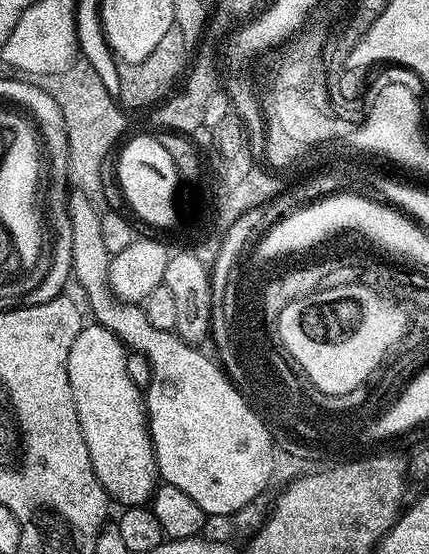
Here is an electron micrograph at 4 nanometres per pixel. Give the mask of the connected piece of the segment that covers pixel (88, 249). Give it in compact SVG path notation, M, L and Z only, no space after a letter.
M75 199L75 221L73 225L73 275L87 294L87 303L95 314L94 322L110 329L131 351L141 353L151 366L151 384L145 388L145 414L155 447L155 465L162 482L177 485L181 493L189 493L207 515L235 513L245 505L256 502L259 494L271 479L275 467L276 448L273 446L270 429L263 424L262 417L251 408L235 384L227 378L226 371L214 358L202 355L188 340L175 331L162 331L149 321L142 306L125 303L112 290L107 274L111 268L112 254L105 249L101 237L101 223L95 223L91 207L83 199Z

